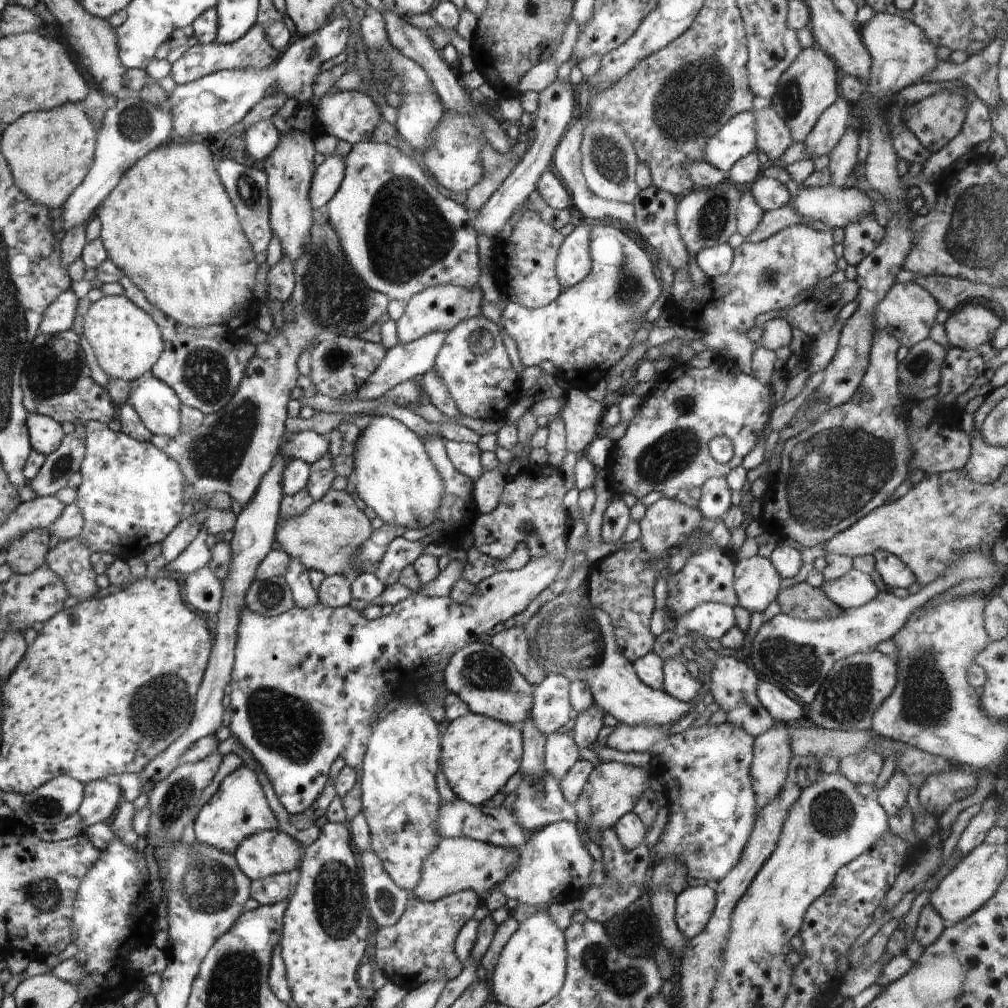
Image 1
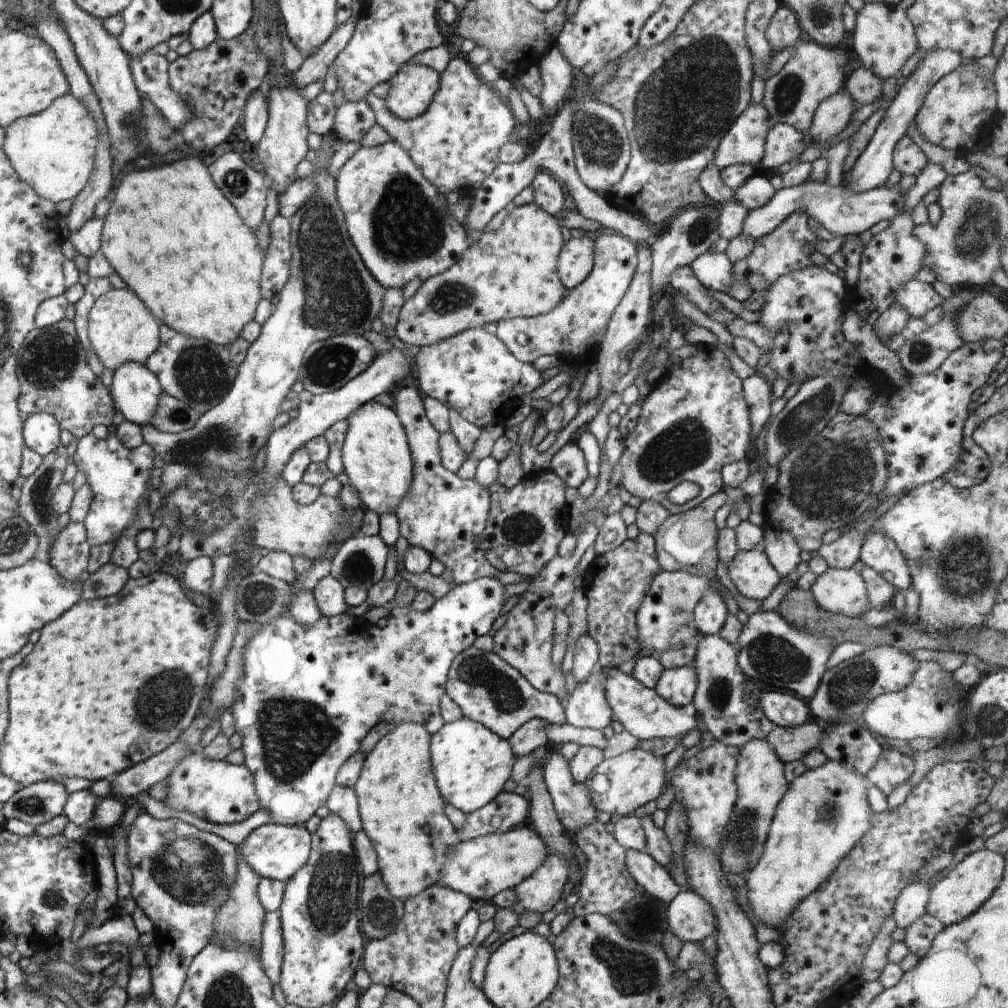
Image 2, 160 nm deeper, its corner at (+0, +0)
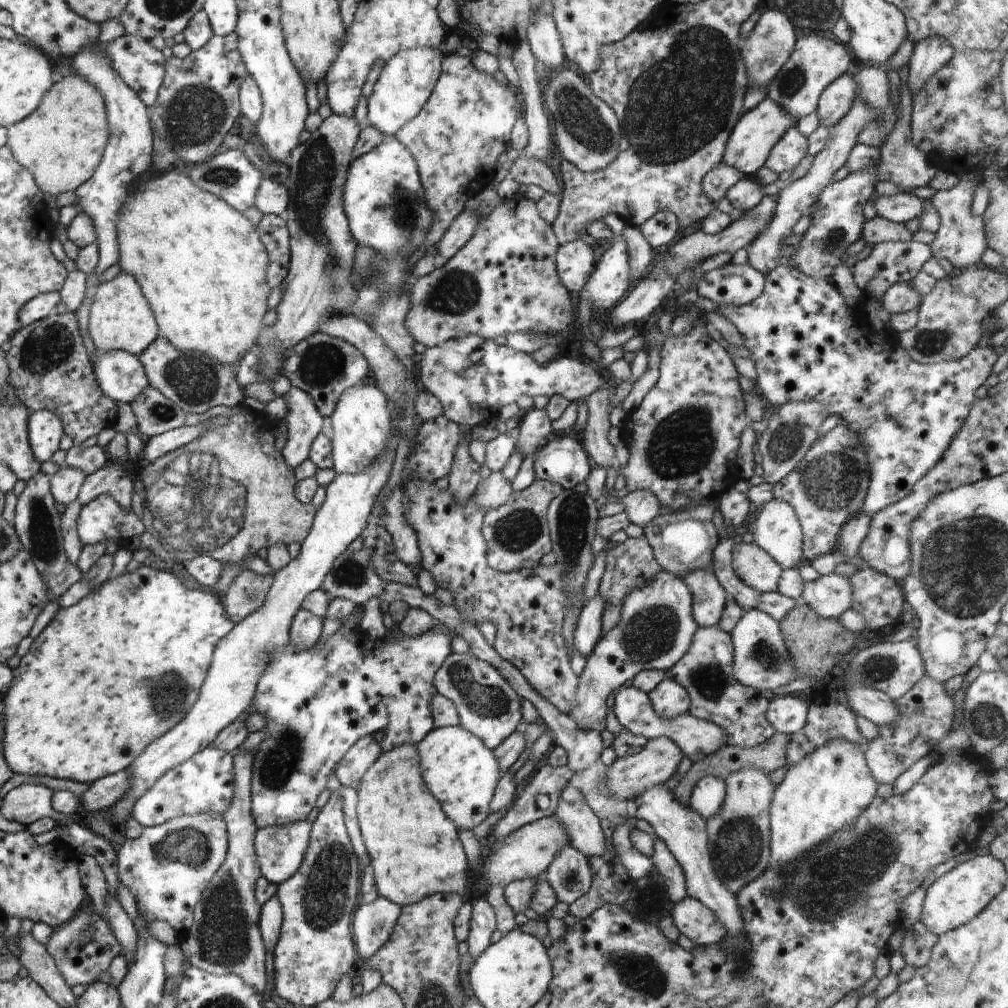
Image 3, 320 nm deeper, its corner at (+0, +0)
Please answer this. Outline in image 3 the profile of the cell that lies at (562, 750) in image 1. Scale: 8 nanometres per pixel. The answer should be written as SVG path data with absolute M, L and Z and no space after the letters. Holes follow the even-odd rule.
M568 784L561 792L554 815L557 816L559 823L567 830L570 844L586 858L599 857L606 852L608 842L600 828L600 820L589 807L589 804L586 804L586 801L583 800L583 796L576 787Z

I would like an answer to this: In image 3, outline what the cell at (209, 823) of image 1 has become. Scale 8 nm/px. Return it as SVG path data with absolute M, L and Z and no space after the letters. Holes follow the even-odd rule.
M206 747L194 754L178 767L165 772L134 806L133 818L144 827L153 827L182 815L195 815L199 812L224 814L234 796L233 753Z

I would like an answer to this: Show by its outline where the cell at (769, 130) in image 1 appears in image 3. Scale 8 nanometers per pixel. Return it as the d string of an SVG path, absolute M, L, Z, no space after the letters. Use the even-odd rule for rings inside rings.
M794 127L772 147L764 167L776 174L790 172L798 166L807 153L807 138Z

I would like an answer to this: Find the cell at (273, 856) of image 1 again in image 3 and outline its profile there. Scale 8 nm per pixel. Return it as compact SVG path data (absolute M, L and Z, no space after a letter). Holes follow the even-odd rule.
M308 819L294 821L292 824L271 826L258 829L254 844L261 876L268 882L279 885L298 870L304 853L308 848L311 835L311 823Z

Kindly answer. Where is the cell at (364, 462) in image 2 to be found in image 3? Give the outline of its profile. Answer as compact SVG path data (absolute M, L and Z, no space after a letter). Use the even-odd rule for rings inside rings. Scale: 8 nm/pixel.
M372 380L355 384L340 395L333 412L325 417L332 445L332 470L336 474L361 471L385 451L392 428L388 401L382 389Z

